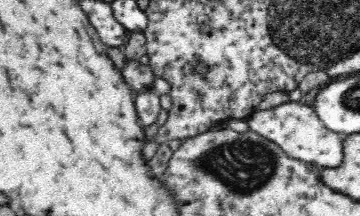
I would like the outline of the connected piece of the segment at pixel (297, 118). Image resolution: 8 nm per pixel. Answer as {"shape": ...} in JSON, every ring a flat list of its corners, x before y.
{"shape":[[289,101,271,109,260,110,258,108,245,120,249,130,277,144,287,156,307,164,335,167,343,160,343,148,341,148,343,136,322,126,321,119,311,106,311,104]]}

